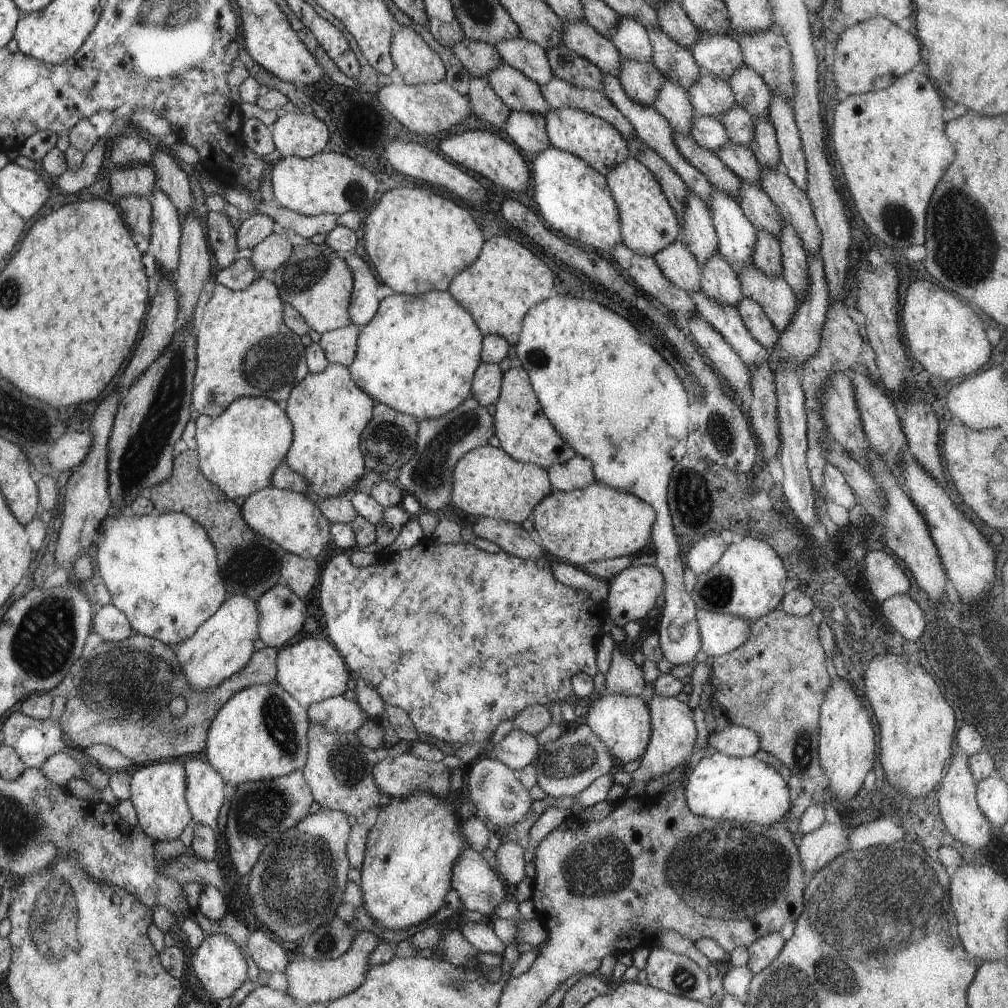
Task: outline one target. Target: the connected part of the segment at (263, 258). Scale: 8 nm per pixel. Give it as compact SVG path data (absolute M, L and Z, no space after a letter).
M272 232L252 249L250 260L263 276L269 275L290 258L293 246L284 235Z

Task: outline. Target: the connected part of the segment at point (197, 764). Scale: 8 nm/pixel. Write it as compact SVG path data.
M190 758L185 765L188 776L188 788L185 797L188 799L190 812L194 823L208 825L218 832L218 812L226 800L224 781L221 774L210 763Z

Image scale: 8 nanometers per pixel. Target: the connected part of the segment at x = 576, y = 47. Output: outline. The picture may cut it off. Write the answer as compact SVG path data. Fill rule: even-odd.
M587 22L564 23L564 46L598 67L604 75L619 77L623 57L616 45Z

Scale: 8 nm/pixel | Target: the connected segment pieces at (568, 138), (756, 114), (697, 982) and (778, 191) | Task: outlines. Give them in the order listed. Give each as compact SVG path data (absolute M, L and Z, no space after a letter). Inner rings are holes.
M564 107L545 114L548 138L555 149L573 154L594 167L602 176L624 162L630 154L627 140L609 122L581 110Z
M743 65L726 81L734 91L737 105L749 112L754 120L768 119L770 114L769 86L747 65Z
M652 946L643 969L648 985L658 990L697 1001L712 998L707 969L686 955Z
M762 169L760 187L773 200L783 220L801 238L804 250L811 259L820 253L821 230L815 219L807 194L799 189L783 169Z

